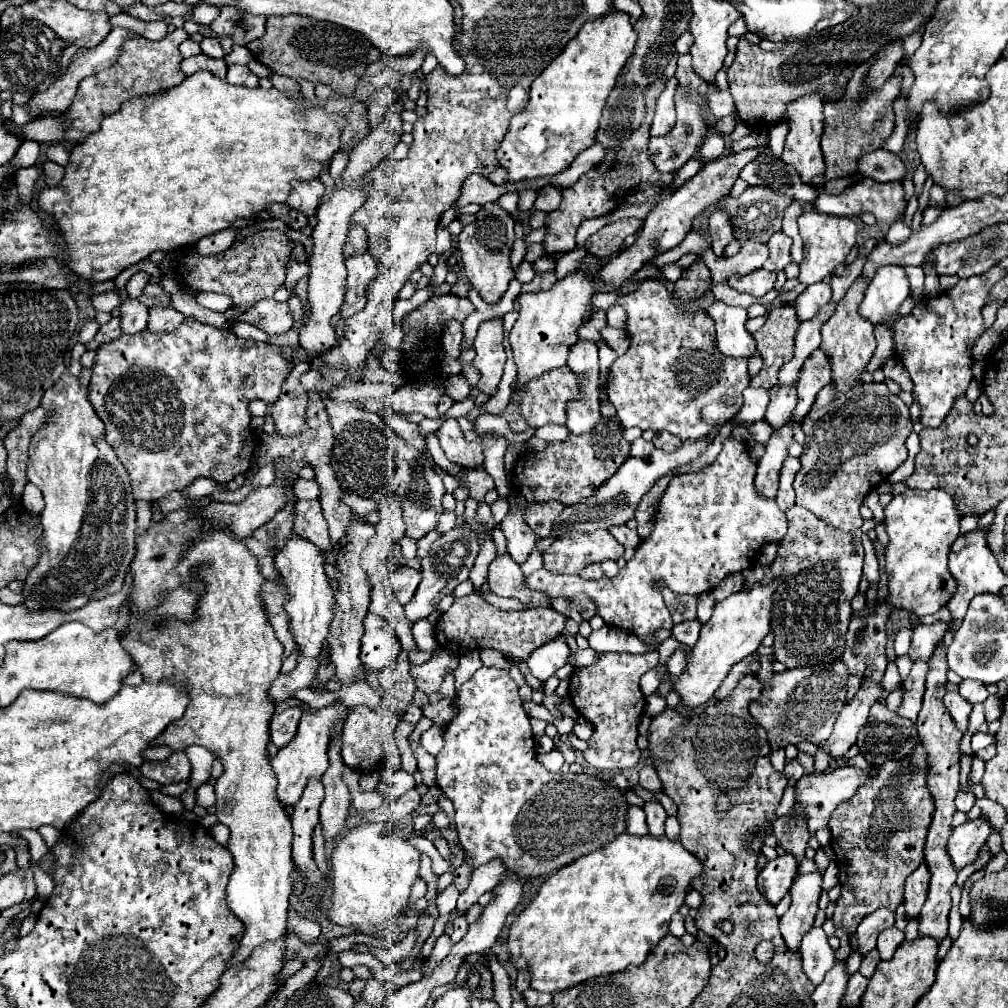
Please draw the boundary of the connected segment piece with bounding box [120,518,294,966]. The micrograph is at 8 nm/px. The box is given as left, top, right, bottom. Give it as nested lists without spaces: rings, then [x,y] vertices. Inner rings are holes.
[[[196,518],[184,524],[172,524],[168,520],[154,524],[138,540],[138,552],[130,572],[134,574],[130,624],[142,628],[142,632],[130,632],[120,642],[142,672],[144,682],[158,684],[158,680],[172,680],[172,684],[184,686],[190,698],[184,716],[172,722],[152,746],[168,746],[172,752],[178,752],[198,744],[224,764],[224,774],[214,785],[216,818],[230,830],[226,848],[236,864],[226,888],[226,902],[246,926],[240,948],[230,962],[230,966],[236,966],[262,942],[286,934],[288,896],[292,892],[292,826],[284,806],[276,798],[276,778],[268,756],[270,720],[276,708],[268,690],[280,674],[284,648],[258,598],[266,578],[242,540],[234,538],[228,530],[208,522],[202,524]],[[196,534],[200,536],[198,542],[186,548],[184,538]],[[190,580],[202,580],[206,586],[206,592],[198,600],[194,622],[156,626],[136,618],[148,608],[156,608],[164,590],[178,588]]]

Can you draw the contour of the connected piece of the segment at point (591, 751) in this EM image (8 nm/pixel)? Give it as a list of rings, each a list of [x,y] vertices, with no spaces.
[[[628,652],[598,654],[592,666],[576,668],[570,674],[570,698],[574,708],[584,716],[594,732],[588,740],[588,748],[582,752],[584,760],[598,770],[622,770],[634,768],[640,760],[640,748],[636,746],[638,724],[644,714],[646,698],[640,690],[640,676],[658,664],[658,652],[646,652],[640,656]]]

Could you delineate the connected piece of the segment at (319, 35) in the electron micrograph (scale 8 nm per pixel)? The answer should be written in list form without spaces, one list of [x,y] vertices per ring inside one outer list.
[[[294,14],[268,18],[264,36],[254,40],[246,48],[274,74],[290,76],[294,80],[308,80],[312,84],[326,84],[334,92],[342,92],[342,96],[354,94],[356,84],[366,72],[368,64],[380,60],[382,56],[382,52],[374,48],[366,36],[354,30]]]

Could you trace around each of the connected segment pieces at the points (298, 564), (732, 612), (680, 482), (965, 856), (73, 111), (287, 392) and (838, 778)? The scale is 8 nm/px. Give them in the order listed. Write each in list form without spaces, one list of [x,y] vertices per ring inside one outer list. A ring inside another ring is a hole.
[[[294,536],[276,554],[276,568],[286,580],[288,602],[284,604],[284,610],[290,620],[290,634],[294,636],[294,642],[298,644],[298,650],[304,656],[318,658],[324,640],[328,636],[328,628],[334,612],[334,592],[324,572],[324,558],[314,544],[308,544],[308,540]]]
[[[776,578],[768,586],[762,586],[758,582],[752,586],[750,592],[742,590],[714,606],[714,614],[710,622],[702,626],[700,638],[690,652],[686,668],[672,684],[672,690],[680,696],[680,702],[684,706],[696,708],[706,704],[712,698],[712,694],[718,690],[722,680],[728,676],[730,668],[742,658],[758,650],[762,638],[770,632],[770,604],[772,604],[772,594],[776,590],[776,584],[780,584],[780,578]]]
[[[728,436],[724,440],[724,448],[718,454],[716,462],[712,466],[702,468],[700,472],[694,474],[682,474],[674,476],[660,500],[658,514],[654,518],[654,530],[652,534],[636,548],[636,556],[626,564],[624,570],[620,570],[618,576],[614,578],[600,578],[600,580],[584,580],[578,574],[552,574],[548,570],[538,570],[526,578],[528,586],[532,590],[548,592],[548,596],[574,596],[578,592],[588,594],[592,600],[598,604],[598,612],[602,614],[604,622],[622,630],[632,632],[640,642],[644,642],[650,650],[658,650],[658,642],[654,640],[654,632],[660,628],[670,630],[674,622],[670,620],[668,608],[664,608],[662,594],[654,590],[656,578],[662,578],[666,586],[672,592],[678,594],[702,594],[708,590],[714,590],[726,576],[736,574],[752,566],[756,552],[764,544],[778,544],[784,534],[786,534],[786,514],[776,508],[776,500],[764,498],[756,492],[754,488],[754,474],[756,474],[756,464],[750,460],[748,446],[744,442],[734,440]]]
[[[980,818],[958,826],[946,844],[946,852],[952,860],[952,866],[956,870],[960,870],[966,864],[972,864],[978,856],[978,850],[982,848],[986,838],[990,836],[990,832],[992,832],[990,824],[982,822]]]
[[[176,28],[174,32],[168,32],[162,40],[148,40],[140,34],[124,40],[122,44],[122,52],[116,60],[116,64],[112,64],[110,68],[102,70],[96,76],[90,76],[86,80],[80,82],[78,86],[78,94],[70,106],[70,110],[66,114],[62,114],[62,118],[36,118],[32,122],[28,122],[26,126],[16,130],[16,138],[20,140],[36,140],[36,142],[80,142],[86,136],[90,136],[92,132],[100,130],[100,122],[118,112],[122,102],[136,98],[136,96],[144,96],[144,94],[156,94],[160,90],[178,86],[186,74],[180,70],[180,50],[178,46],[188,38],[184,28]]]
[[[296,362],[288,378],[284,380],[278,400],[268,408],[268,414],[274,418],[276,432],[282,436],[294,436],[304,430],[308,396],[300,384],[300,376],[308,372],[308,368],[308,362]]]
[[[840,768],[838,772],[828,772],[822,776],[802,776],[796,784],[796,804],[802,806],[802,814],[808,820],[808,832],[814,834],[820,829],[827,829],[832,810],[848,800],[866,778],[868,774],[858,768]]]

